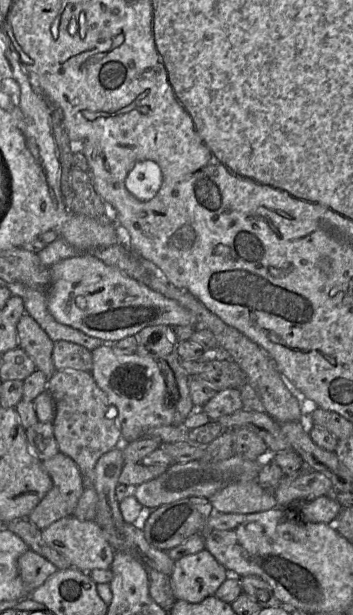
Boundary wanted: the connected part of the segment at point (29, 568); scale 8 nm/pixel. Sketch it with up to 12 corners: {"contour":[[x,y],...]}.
{"contour":[[28,549],[18,572],[30,594],[58,568]]}

